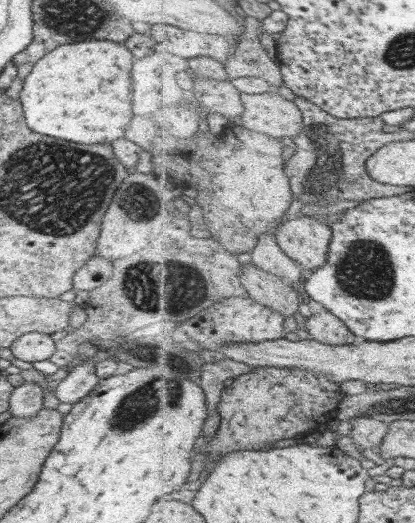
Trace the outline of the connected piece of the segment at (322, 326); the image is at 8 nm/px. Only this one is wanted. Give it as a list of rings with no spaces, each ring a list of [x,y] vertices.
[[[325,309],[306,319],[306,331],[326,345],[352,345],[360,341],[340,317]]]

